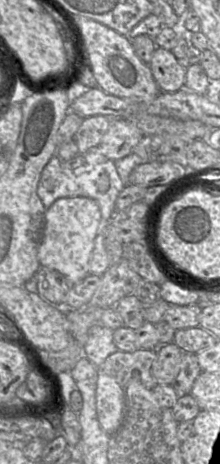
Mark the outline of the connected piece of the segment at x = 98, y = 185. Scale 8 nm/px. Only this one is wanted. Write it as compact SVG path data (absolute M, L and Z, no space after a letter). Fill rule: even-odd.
M55 154L42 170L37 194L46 208L49 208L59 198L65 197L83 196L96 200L101 213L100 231L103 232L104 226L116 214L115 201L124 187L125 184L113 160L96 165L85 163L76 169L69 170L63 166L63 160Z

